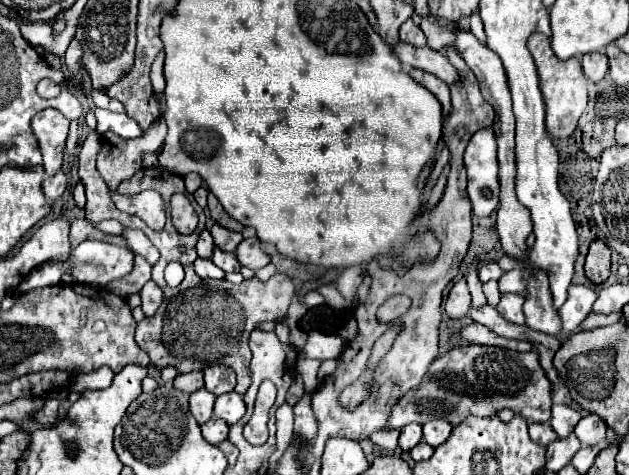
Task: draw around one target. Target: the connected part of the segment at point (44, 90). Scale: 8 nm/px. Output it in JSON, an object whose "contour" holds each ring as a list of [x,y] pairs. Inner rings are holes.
{"contour":[[[49,79],[41,80],[37,85],[37,93],[45,99],[51,99],[59,95],[61,85],[52,83]]]}

